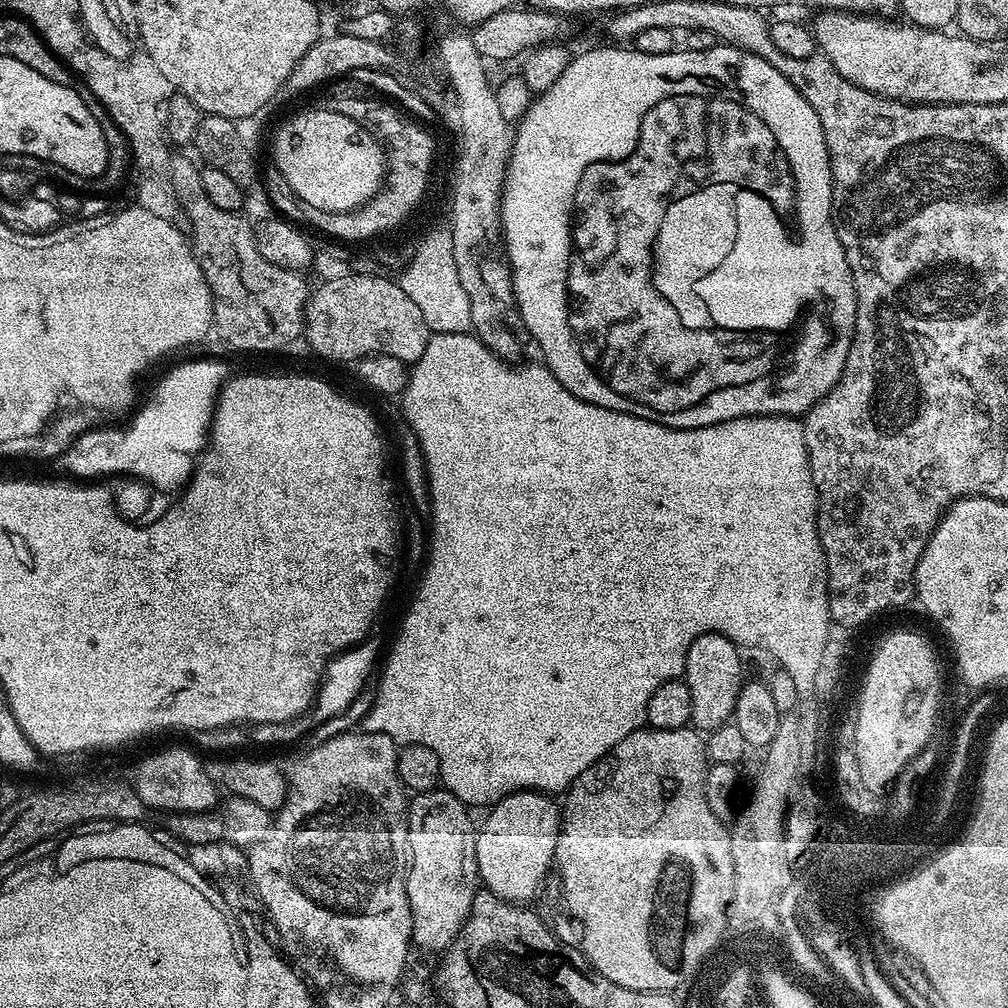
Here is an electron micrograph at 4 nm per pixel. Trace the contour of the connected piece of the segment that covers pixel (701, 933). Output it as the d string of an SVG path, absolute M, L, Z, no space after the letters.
M645 726L634 734L620 736L618 746L614 746L594 766L590 766L572 783L562 800L560 833L556 839L555 871L560 871L562 882L562 906L570 910L572 924L570 936L576 936L580 946L588 952L586 959L598 974L610 978L626 990L639 992L666 992L676 990L676 980L700 960L700 952L708 949L708 944L716 940L720 924L724 924L724 904L728 904L735 882L734 858L732 857L732 837L725 821L719 820L710 810L710 802L704 793L706 769L710 761L704 749L705 737L695 727L654 728Z

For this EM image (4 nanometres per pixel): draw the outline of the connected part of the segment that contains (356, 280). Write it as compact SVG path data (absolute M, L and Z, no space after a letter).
M387 275L340 276L334 281L325 280L321 288L311 293L307 308L304 311L303 339L320 356L328 360L352 360L359 362L366 356L393 356L411 366L418 358L422 358L422 350L426 350L430 331L422 312L414 306L414 301L400 288L395 279Z

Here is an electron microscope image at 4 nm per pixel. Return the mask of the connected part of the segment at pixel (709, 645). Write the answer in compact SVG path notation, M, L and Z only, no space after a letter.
M717 632L702 634L690 642L690 650L686 654L683 681L690 690L692 703L691 723L701 733L713 732L718 726L732 720L732 712L738 702L740 685L744 668L740 665L741 649L730 638Z

